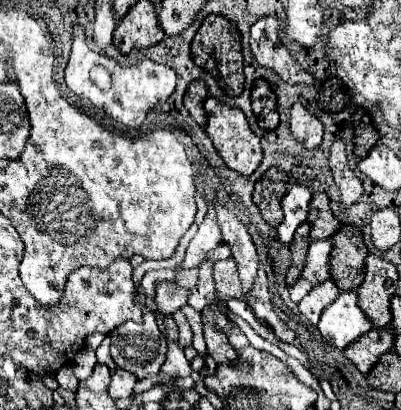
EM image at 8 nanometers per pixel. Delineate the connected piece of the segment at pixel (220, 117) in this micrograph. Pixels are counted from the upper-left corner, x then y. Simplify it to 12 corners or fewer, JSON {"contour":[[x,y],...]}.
{"contour":[[206,99],[206,135],[226,167],[252,175],[260,139],[236,107]]}

